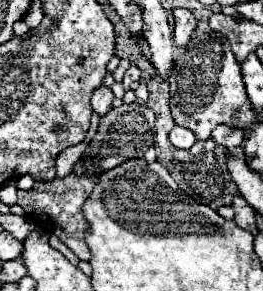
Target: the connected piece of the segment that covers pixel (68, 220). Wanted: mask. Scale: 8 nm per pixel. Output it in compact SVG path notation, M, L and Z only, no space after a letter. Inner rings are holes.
M97 168L93 174L83 172L83 174L69 174L65 178L55 178L51 182L35 182L31 190L17 190L17 204L25 210L25 216L29 220L35 220L35 226L39 230L45 230L47 234L55 234L69 250L77 254L79 260L89 260L91 252L85 242L89 224L83 216L83 204L91 196L101 174L103 170Z

